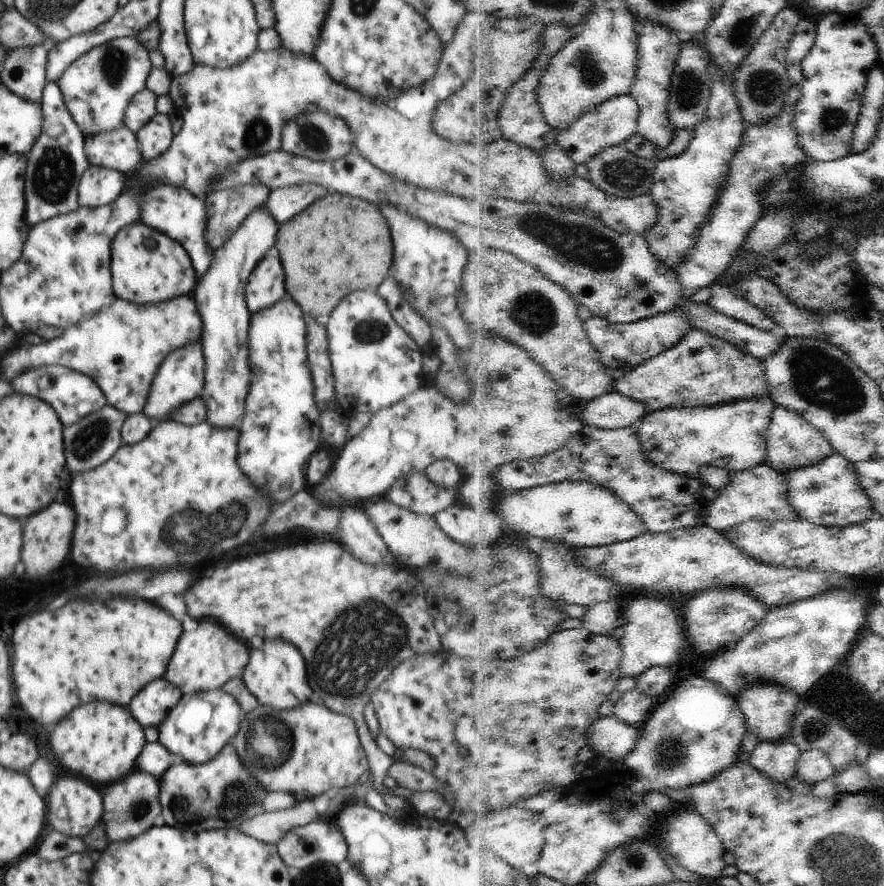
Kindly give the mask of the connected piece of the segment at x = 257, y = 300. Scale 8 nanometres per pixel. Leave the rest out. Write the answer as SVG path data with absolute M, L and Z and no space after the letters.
M264 258L250 274L246 286L246 304L250 314L258 314L264 308L280 302L286 294L284 288L284 270L278 258Z

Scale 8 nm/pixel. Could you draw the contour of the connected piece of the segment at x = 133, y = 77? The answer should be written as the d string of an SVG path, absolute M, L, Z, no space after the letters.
M120 37L95 46L70 63L57 80L64 104L85 134L100 134L124 126L124 114L135 94L146 86L152 68L149 52L136 38Z

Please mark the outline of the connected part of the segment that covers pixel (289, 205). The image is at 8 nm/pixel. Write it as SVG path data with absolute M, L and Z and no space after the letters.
M314 184L288 186L288 188L272 190L264 206L278 224L284 224L292 216L302 212L308 204L312 204L316 198L322 198L324 194L326 194L326 190L322 186L314 186Z

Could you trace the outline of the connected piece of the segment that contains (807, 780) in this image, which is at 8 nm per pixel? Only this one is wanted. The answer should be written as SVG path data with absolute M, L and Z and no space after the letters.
M809 750L803 753L798 764L798 770L796 770L796 776L804 784L814 787L819 782L827 780L838 773L832 762L833 760L830 760L830 756L826 752Z

